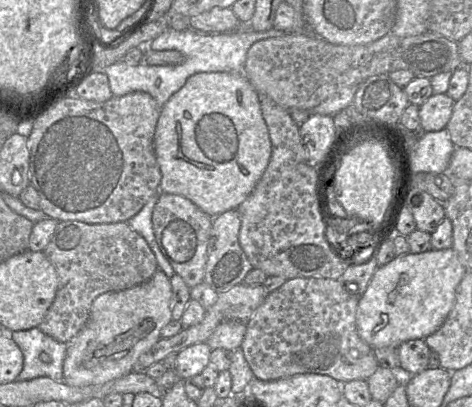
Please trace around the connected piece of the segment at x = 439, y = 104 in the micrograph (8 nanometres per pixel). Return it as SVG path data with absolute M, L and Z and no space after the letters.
M446 93L433 94L419 107L421 129L424 132L446 128L455 101Z

